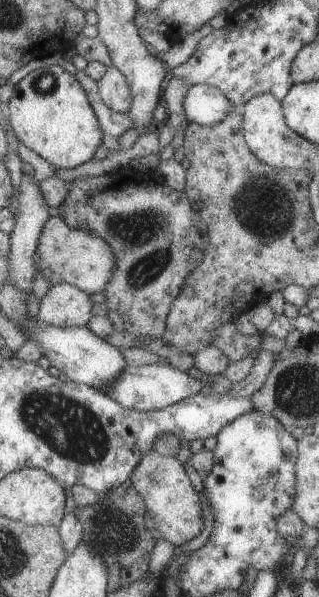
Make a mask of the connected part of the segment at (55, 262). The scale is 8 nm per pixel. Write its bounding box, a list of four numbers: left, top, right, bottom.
[35,216,114,295]

